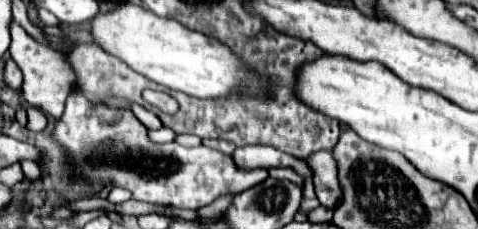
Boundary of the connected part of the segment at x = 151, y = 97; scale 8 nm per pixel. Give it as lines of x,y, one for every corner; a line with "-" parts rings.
145,89
145,101
147,103
151,103
153,107
157,107
159,111
163,111
163,113
177,113
177,109
179,109
179,105
177,105
177,101
171,97
171,95
167,95
167,93
159,93
159,91
151,91
151,89

